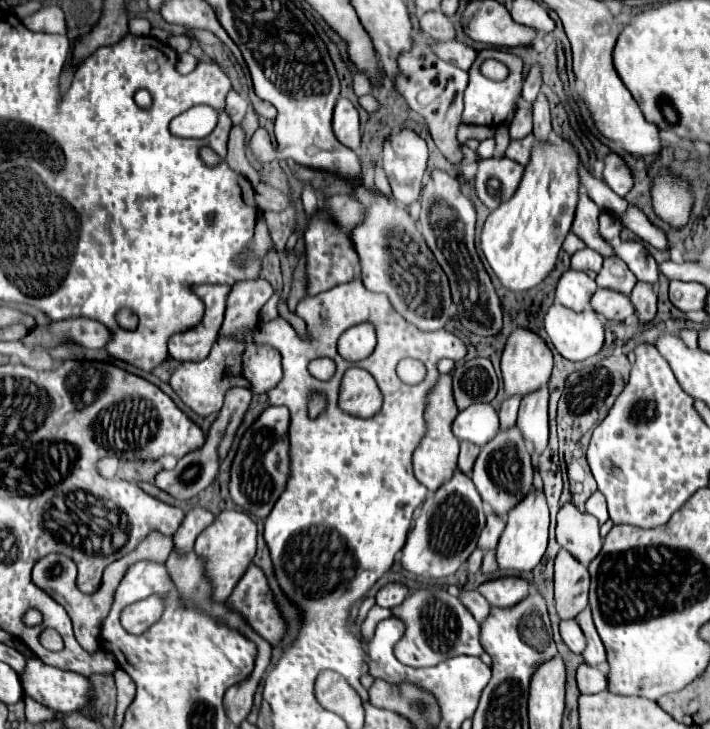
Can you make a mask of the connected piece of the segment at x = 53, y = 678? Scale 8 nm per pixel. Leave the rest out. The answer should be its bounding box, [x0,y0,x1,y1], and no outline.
[23,659,93,713]

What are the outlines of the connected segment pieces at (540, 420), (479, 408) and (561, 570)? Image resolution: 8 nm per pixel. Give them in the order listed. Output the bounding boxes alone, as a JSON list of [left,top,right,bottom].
[[517,391,549,457],[453,403,499,447],[555,549,589,619]]

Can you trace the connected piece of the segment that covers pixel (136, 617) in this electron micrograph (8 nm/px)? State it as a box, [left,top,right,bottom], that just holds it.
[121,595,163,635]

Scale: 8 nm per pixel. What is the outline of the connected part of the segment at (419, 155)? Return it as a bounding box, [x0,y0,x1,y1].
[381,129,427,205]

